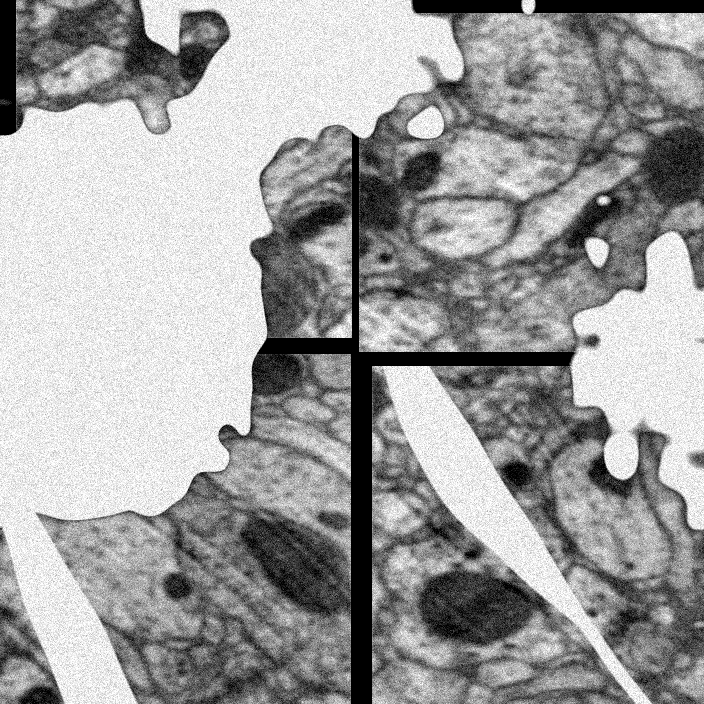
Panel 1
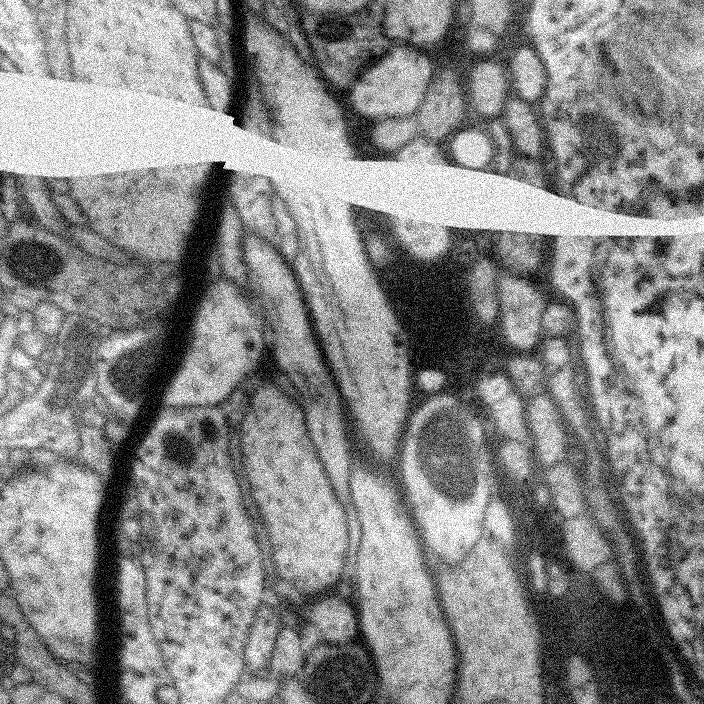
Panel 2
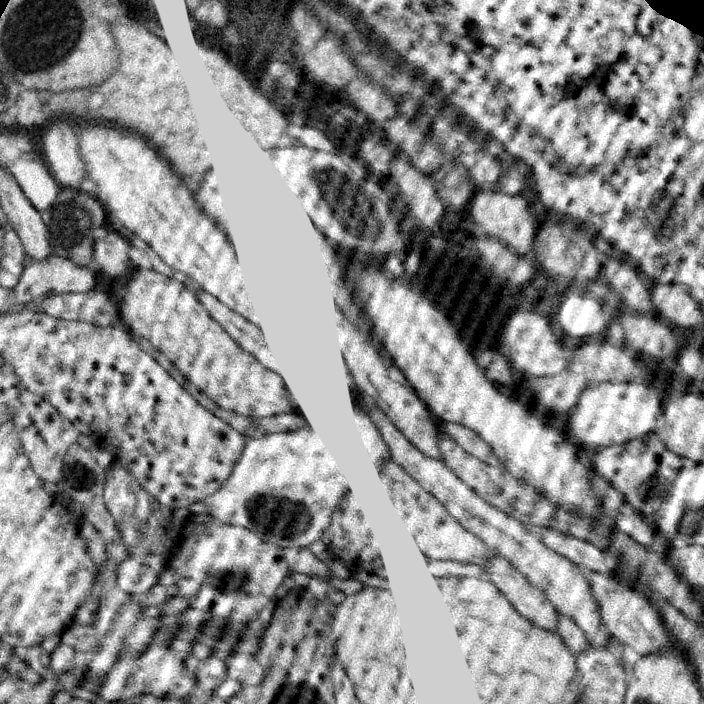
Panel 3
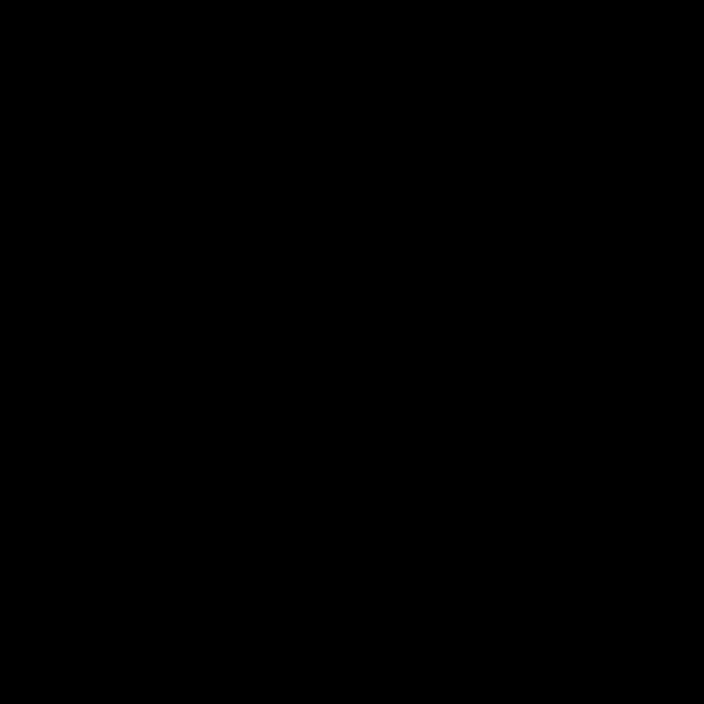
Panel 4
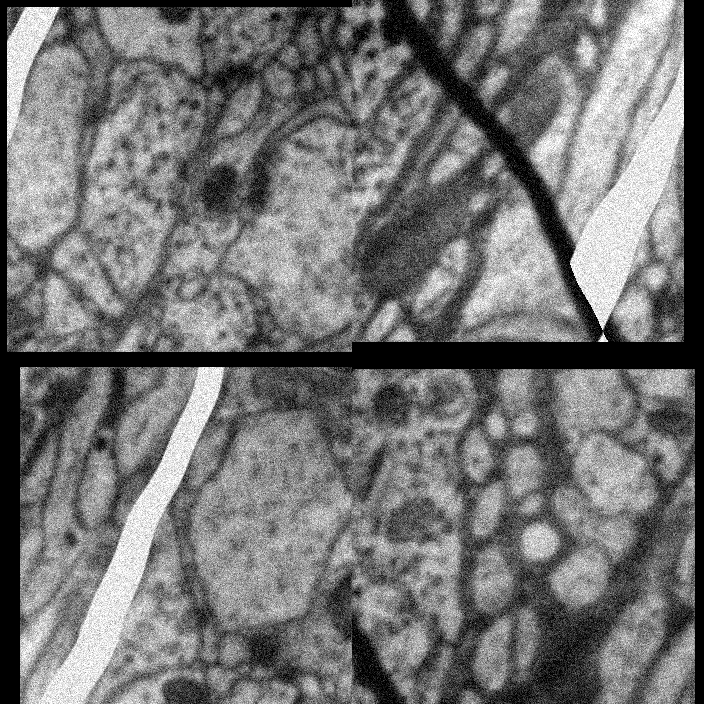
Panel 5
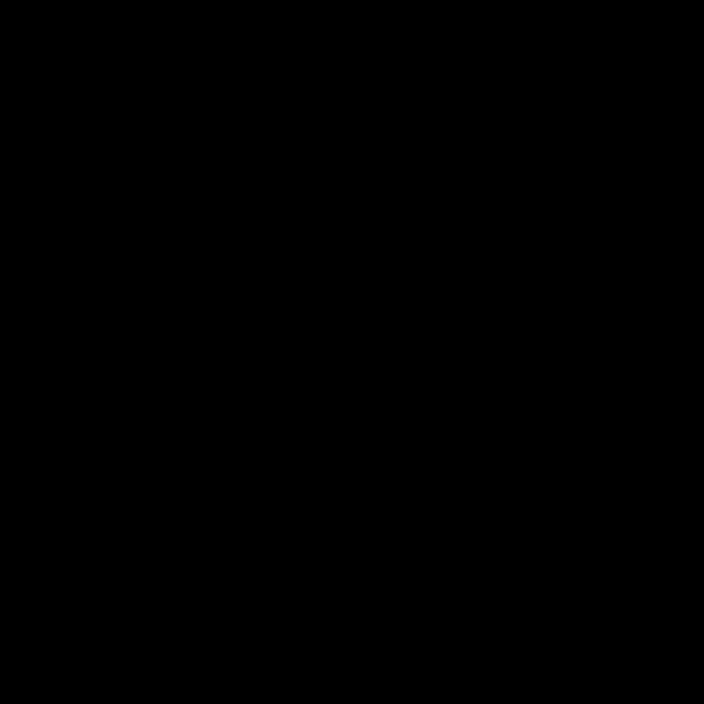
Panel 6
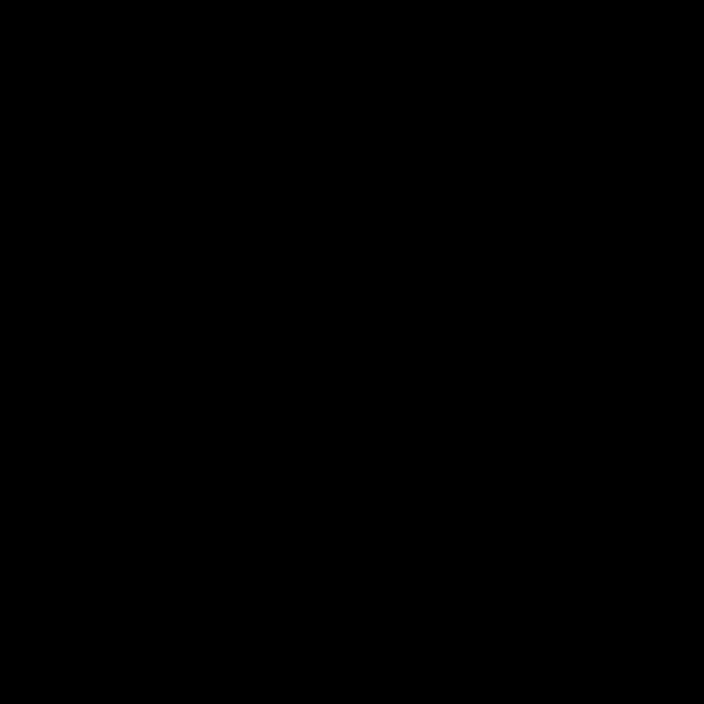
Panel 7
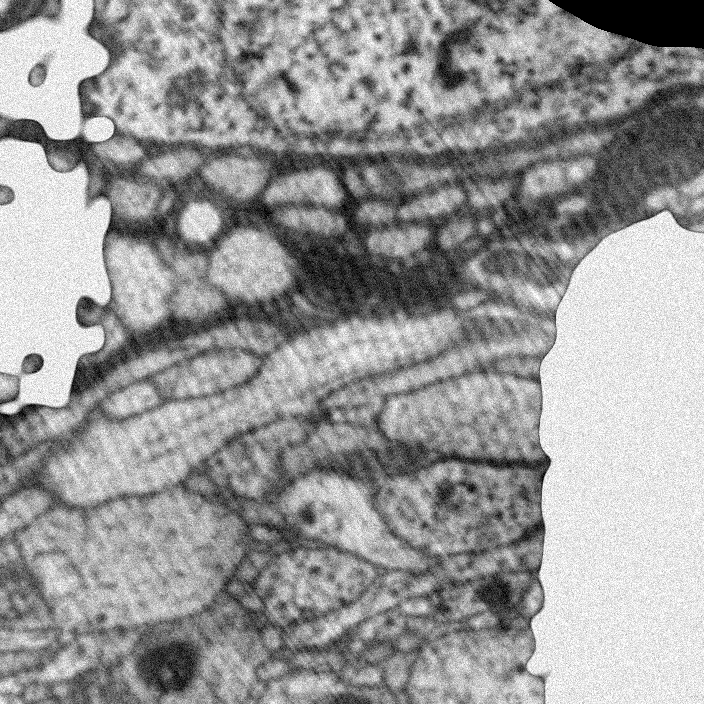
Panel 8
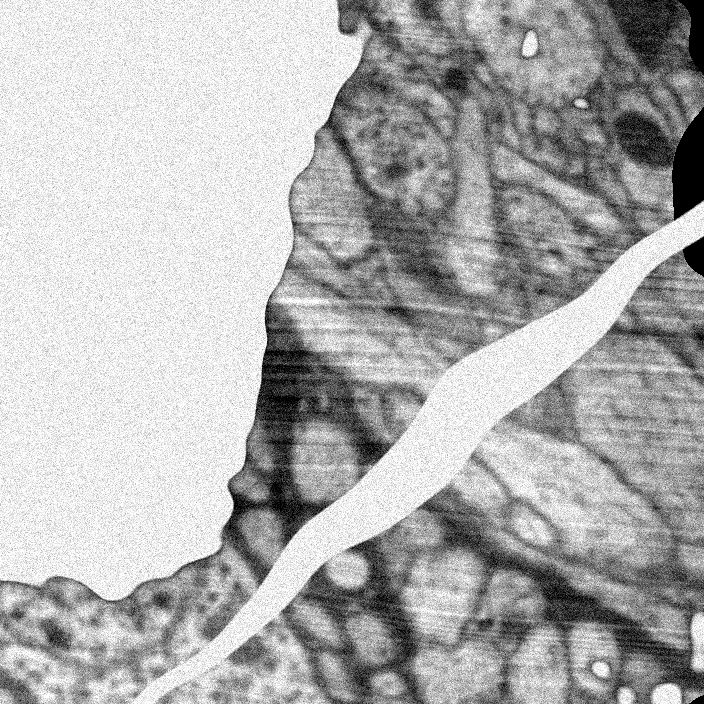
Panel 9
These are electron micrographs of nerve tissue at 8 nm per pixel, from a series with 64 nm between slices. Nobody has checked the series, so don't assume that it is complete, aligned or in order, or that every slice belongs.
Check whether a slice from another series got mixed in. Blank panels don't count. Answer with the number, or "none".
1

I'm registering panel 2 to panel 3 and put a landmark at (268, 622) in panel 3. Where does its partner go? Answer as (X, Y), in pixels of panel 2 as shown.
(107, 326)

